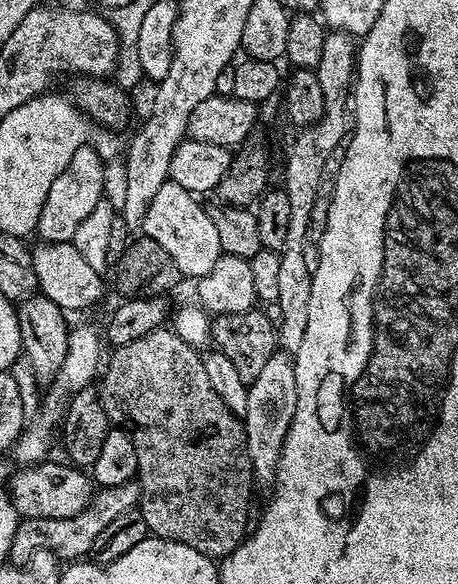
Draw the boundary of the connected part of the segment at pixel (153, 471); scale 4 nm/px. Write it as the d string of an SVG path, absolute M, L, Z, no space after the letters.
M160 327L149 331L149 335L141 335L141 339L133 339L129 343L118 346L114 350L111 362L106 362L105 372L102 374L103 386L98 386L97 392L101 403L105 407L108 419L112 426L122 427L130 434L137 457L137 480L139 482L139 503L137 508L145 515L148 534L160 537L166 541L180 541L193 551L201 551L201 555L212 559L222 559L230 555L243 538L248 536L249 524L247 525L247 508L251 505L251 460L247 450L247 432L243 429L240 414L229 411L225 403L221 403L221 395L209 387L209 378L205 376L205 367L200 350L194 349L185 339L181 339L170 328Z

